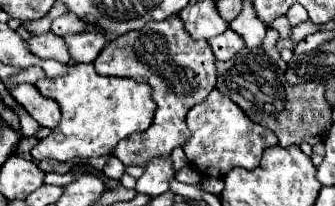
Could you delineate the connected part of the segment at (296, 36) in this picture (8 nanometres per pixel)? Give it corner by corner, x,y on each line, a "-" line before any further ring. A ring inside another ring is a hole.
306,21
306,23
300,23
300,25
292,27
290,39
292,39
294,45
298,45
304,37
308,37
308,35
312,35
312,33
316,33
316,31
318,31
318,27
316,27
312,21

